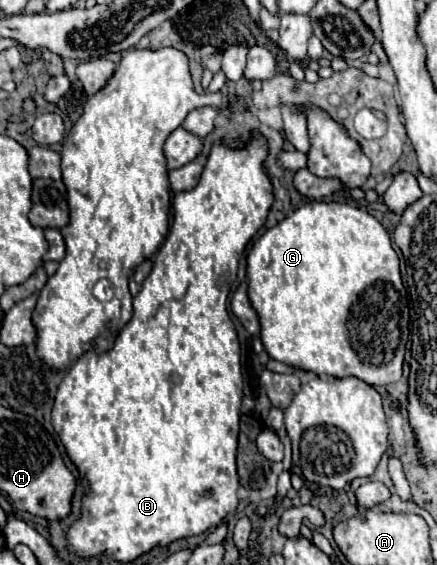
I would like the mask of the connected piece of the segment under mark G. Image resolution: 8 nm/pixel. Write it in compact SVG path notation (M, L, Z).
M307 202L301 208L297 208L289 218L267 230L251 248L249 252L249 302L253 310L259 316L259 338L267 350L267 354L283 364L289 364L291 368L313 372L313 374L327 374L335 378L347 378L355 376L369 386L387 386L401 378L403 374L403 362L405 362L405 350L409 340L409 304L407 304L407 292L401 282L399 272L399 256L391 246L389 232L367 212L353 208L349 204L335 204L335 202Z

